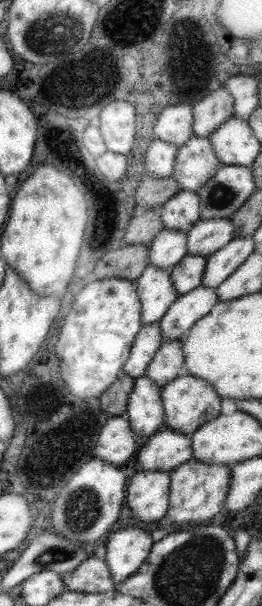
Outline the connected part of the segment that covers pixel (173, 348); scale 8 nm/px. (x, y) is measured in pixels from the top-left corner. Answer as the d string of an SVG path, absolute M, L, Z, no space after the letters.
M181 341L162 342L157 354L146 366L145 376L158 387L164 387L168 381L176 379L184 372L183 367L184 356L181 353Z

